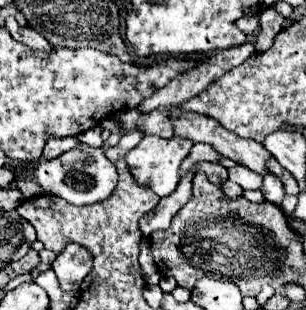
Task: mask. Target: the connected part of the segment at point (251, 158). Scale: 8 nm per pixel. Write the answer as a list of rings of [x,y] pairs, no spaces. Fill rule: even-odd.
[[[173,108],[173,126],[175,126],[175,132],[177,132],[179,136],[183,136],[183,138],[187,138],[187,140],[191,140],[191,142],[211,144],[221,156],[231,158],[233,162],[237,162],[237,164],[249,168],[249,170],[255,172],[255,174],[261,174],[261,176],[269,174],[269,170],[267,170],[267,160],[271,158],[271,154],[263,148],[263,144],[259,144],[259,142],[255,142],[255,140],[239,138],[239,136],[235,136],[233,132],[227,132],[216,120],[201,114],[193,114],[193,112],[177,112],[177,110]]]

